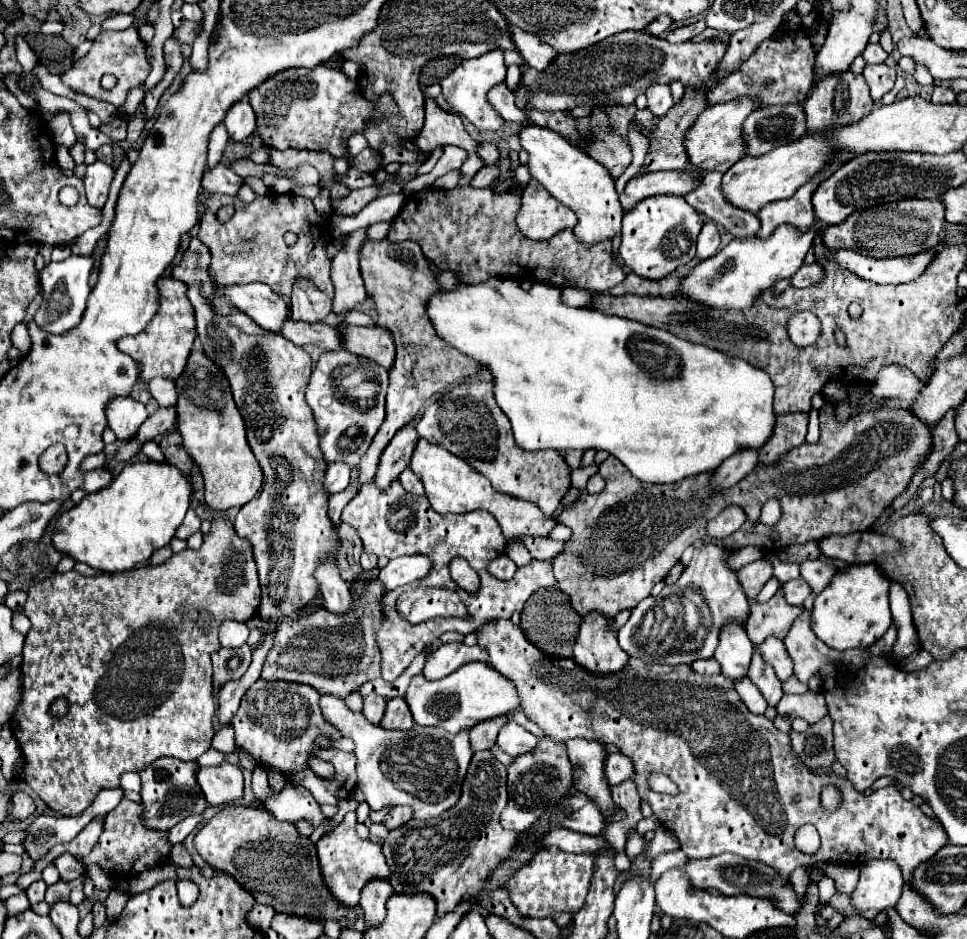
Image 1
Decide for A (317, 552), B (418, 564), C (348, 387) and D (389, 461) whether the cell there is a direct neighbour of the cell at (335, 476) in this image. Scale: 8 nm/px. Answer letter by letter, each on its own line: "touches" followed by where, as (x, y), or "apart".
A: touches (323, 481)
B: apart
C: touches (341, 461)
D: apart

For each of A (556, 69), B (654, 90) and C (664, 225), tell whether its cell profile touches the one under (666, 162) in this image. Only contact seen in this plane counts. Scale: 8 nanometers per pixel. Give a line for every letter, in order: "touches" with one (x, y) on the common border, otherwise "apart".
A: touches (697, 85)
B: touches (660, 116)
C: apart

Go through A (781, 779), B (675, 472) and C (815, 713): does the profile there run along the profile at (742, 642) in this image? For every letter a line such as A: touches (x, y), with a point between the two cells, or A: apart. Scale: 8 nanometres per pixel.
A: touches (726, 678)
B: apart
C: apart

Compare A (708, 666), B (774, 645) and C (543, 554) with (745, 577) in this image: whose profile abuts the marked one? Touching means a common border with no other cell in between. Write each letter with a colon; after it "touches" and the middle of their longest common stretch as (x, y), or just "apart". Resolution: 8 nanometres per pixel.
A: apart
B: apart
C: apart

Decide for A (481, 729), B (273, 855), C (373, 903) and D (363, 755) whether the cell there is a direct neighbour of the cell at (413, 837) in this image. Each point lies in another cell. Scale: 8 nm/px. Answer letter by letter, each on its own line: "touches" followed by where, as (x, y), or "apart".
A: touches (481, 749)
B: apart
C: touches (391, 886)
D: touches (457, 799)

